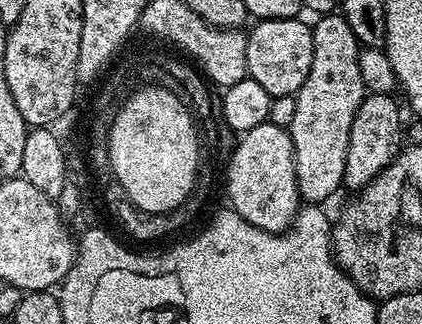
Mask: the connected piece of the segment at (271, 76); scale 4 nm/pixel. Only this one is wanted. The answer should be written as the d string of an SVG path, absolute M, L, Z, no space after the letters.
M294 17L292 19L263 19L254 22L253 28L248 28L247 31L247 69L249 70L248 78L259 81L259 85L263 85L263 89L267 89L267 93L271 97L279 95L296 95L297 91L303 85L303 81L307 81L307 73L311 69L311 57L313 56L313 28L307 22L304 23L304 18Z

